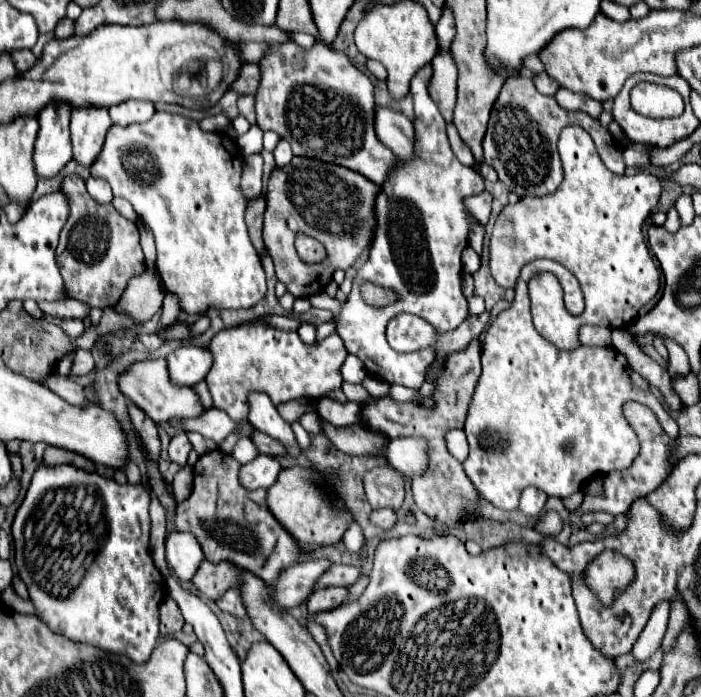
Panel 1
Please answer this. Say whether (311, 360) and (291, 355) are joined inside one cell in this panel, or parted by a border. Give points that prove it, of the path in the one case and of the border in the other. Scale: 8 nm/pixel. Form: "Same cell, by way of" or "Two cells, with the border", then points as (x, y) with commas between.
Same cell, by way of (300, 360)

